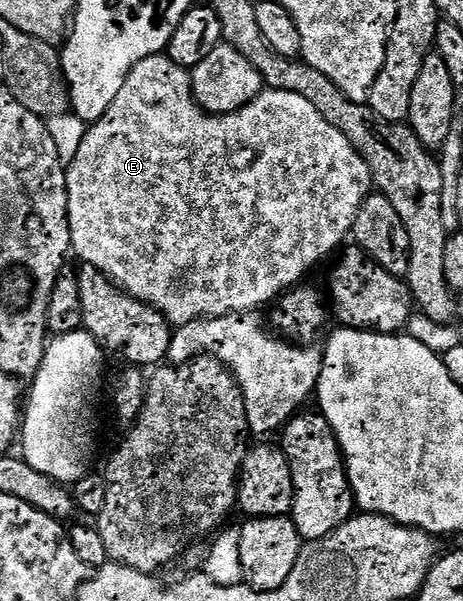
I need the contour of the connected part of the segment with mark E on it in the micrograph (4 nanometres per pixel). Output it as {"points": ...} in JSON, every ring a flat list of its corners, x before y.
{"points":[[158,55,143,59,143,63,139,63,129,72,127,83,123,83,119,95,115,95,115,103,111,103,111,107,107,107,105,114,86,128,83,135,83,143,79,143,79,152,75,154,75,159,67,162,65,190,67,191,67,211,69,212,72,252,74,254,78,253,82,257,80,260,84,264,95,267,100,273,109,278,110,281,114,281,120,289,124,289,126,293,129,293,135,299,155,307,165,316,165,320,169,322,170,326,176,327,191,323,200,317,222,317,228,313,248,313,260,310,262,308,260,305,267,304,266,306,268,306,270,303,276,302,286,291,302,284,306,280,305,272,308,269,315,268,328,253,334,252,333,254,336,254,346,244,347,238,353,232,355,215,359,215,359,207,371,192,371,178,367,163,359,155,359,151,351,143,351,139,347,139,347,135,343,135,343,131,339,131,339,127,331,127,331,123,327,123,327,119,323,119,323,115,319,115,319,111,315,111,315,106,312,103,307,103,307,99,303,99,303,95,299,95,295,91,279,91,278,89,266,87,261,90,261,94,254,101,247,103,247,107,243,107,239,111,206,113,193,94,193,79,190,70,179,67,179,63,175,63,168,55]]}

